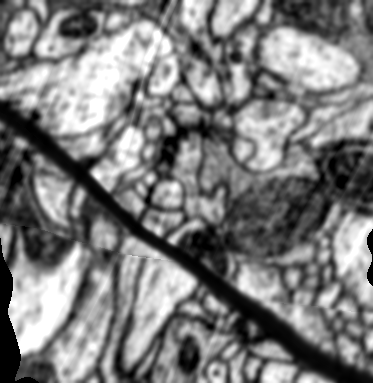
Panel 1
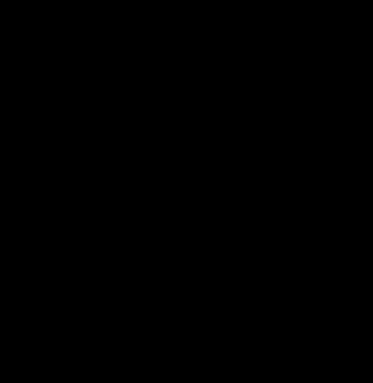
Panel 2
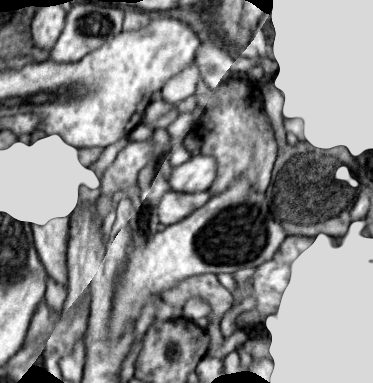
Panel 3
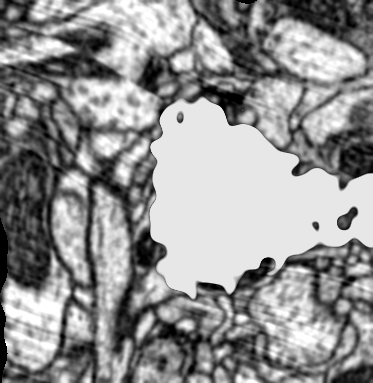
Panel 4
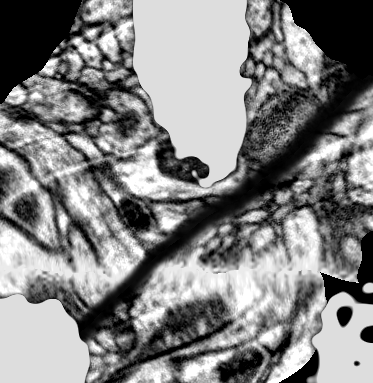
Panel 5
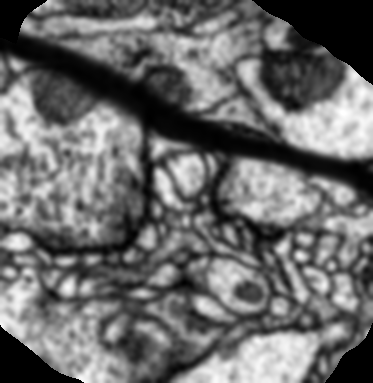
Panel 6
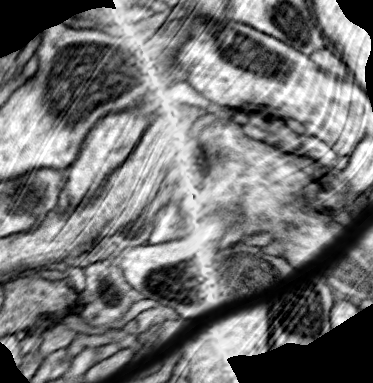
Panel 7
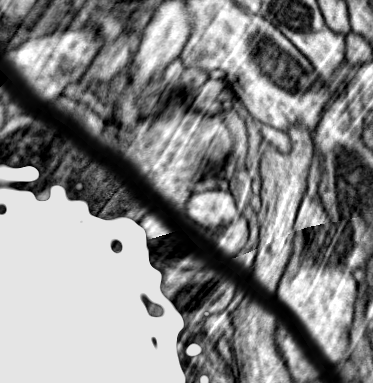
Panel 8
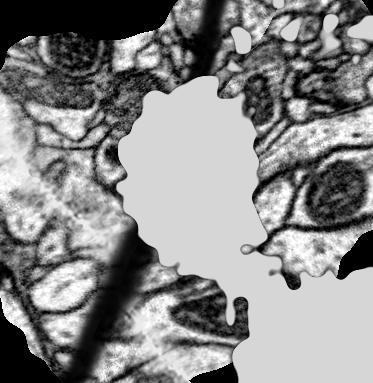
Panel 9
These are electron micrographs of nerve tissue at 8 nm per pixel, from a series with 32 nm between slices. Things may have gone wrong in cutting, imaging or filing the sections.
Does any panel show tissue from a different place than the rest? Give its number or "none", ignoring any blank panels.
6

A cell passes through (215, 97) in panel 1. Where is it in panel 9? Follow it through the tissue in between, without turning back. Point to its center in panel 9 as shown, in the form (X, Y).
(56, 293)

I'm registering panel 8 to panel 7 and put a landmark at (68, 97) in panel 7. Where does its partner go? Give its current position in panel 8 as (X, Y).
(322, 251)

